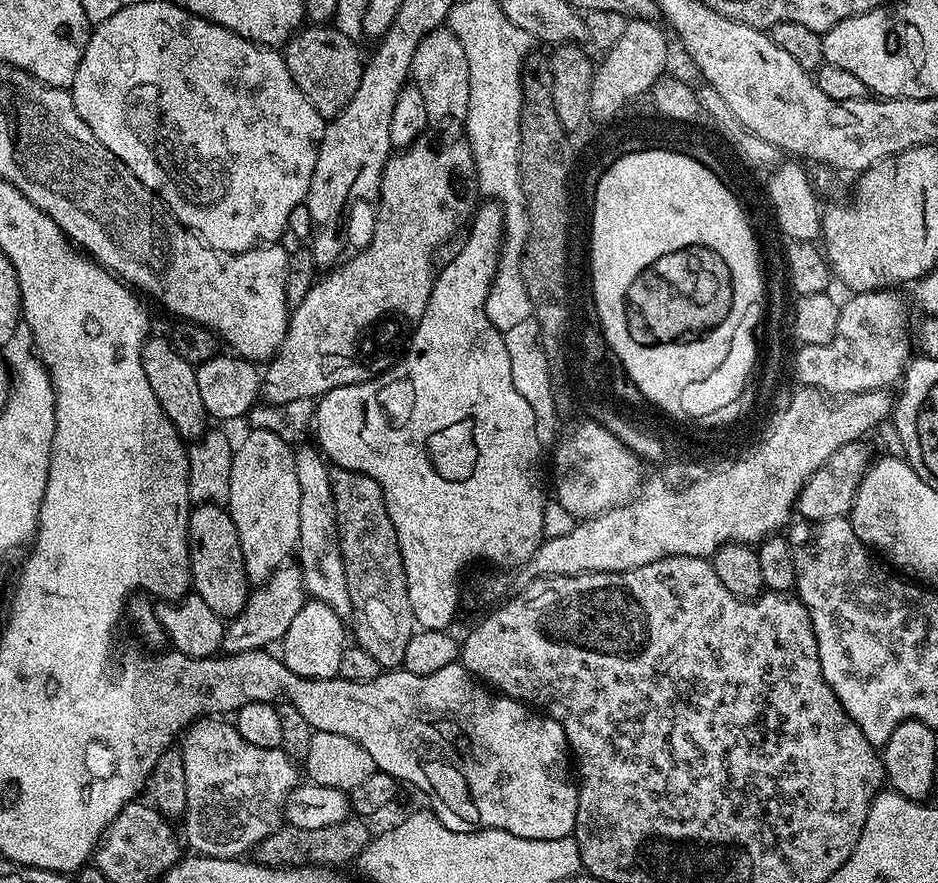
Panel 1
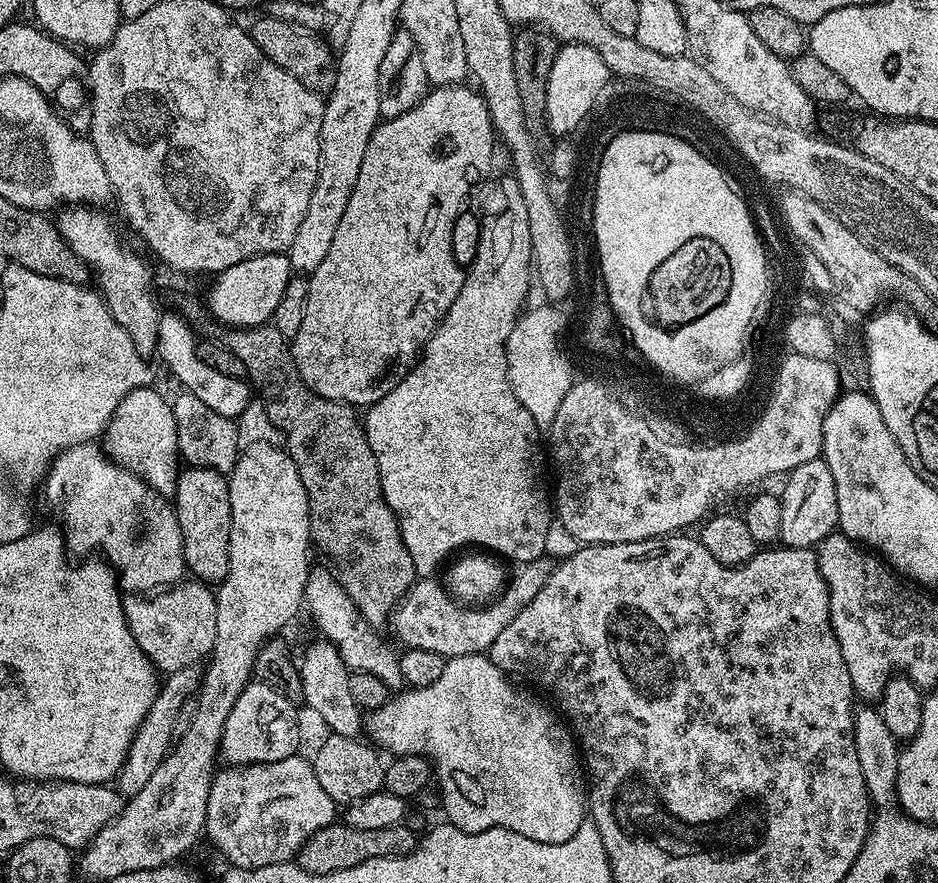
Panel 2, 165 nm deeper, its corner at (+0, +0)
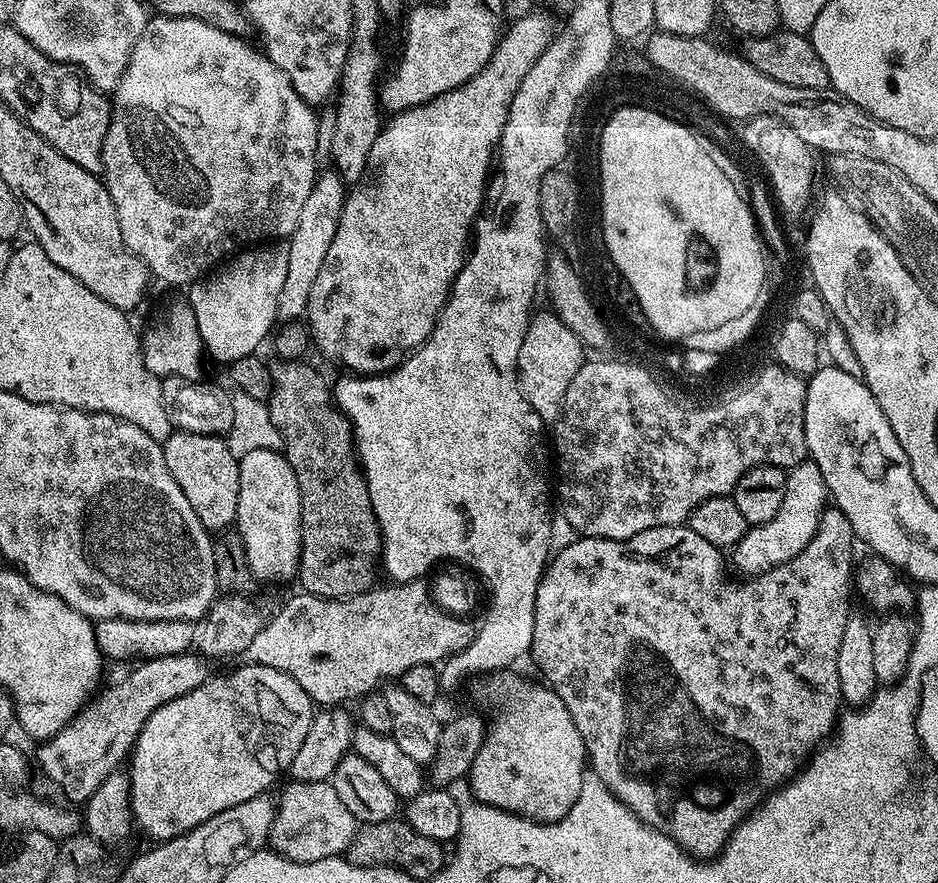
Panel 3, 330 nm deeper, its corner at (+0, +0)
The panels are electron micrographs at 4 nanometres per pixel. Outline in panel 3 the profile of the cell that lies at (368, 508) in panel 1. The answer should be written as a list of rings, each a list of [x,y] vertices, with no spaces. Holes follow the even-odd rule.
[[[277,359],[271,365],[272,393],[266,401],[281,435],[284,457],[298,478],[300,491],[300,571],[298,581],[309,596],[347,600],[377,587],[384,540],[364,481],[352,423],[334,403],[334,392],[304,360]]]

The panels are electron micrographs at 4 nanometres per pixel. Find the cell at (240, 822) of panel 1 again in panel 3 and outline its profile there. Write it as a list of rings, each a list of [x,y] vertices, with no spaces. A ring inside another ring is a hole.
[[[292,782],[278,796],[276,817],[272,820],[271,851],[294,862],[309,864],[331,856],[343,857],[358,831],[358,821],[346,810],[331,782]]]

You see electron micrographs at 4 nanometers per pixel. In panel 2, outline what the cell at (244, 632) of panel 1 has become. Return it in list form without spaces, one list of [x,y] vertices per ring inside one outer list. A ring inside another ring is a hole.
[[[191,664],[182,666],[182,670],[169,672],[163,677],[162,683],[156,689],[154,702],[150,706],[150,710],[146,710],[146,718],[142,718],[142,722],[130,742],[130,750],[126,754],[124,764],[115,778],[114,787],[121,797],[131,798],[134,794],[138,794],[138,790],[142,790],[142,786],[146,786],[146,782],[150,782],[154,770],[158,770],[158,766],[168,755],[178,732],[176,720],[180,717],[184,703],[195,697],[200,686],[201,675],[201,665]]]

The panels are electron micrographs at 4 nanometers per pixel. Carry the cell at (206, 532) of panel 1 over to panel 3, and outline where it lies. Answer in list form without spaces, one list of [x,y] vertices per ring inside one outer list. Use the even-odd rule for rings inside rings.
[[[173,431],[163,441],[166,466],[174,474],[174,482],[182,486],[194,514],[202,522],[209,534],[219,534],[231,529],[238,514],[238,470],[240,461],[230,452],[230,446],[224,436],[194,434],[193,432]]]

